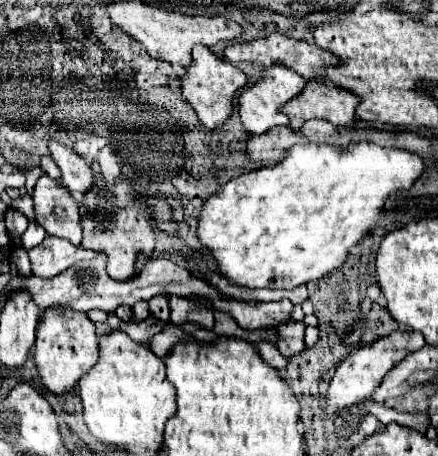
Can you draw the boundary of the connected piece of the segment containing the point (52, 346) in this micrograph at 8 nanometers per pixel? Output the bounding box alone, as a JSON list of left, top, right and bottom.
[34,309,98,393]

